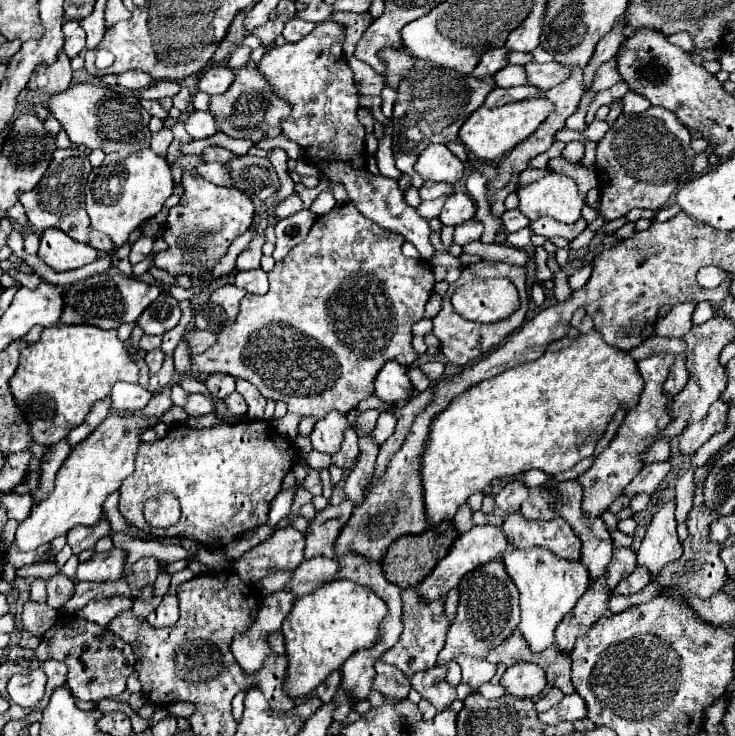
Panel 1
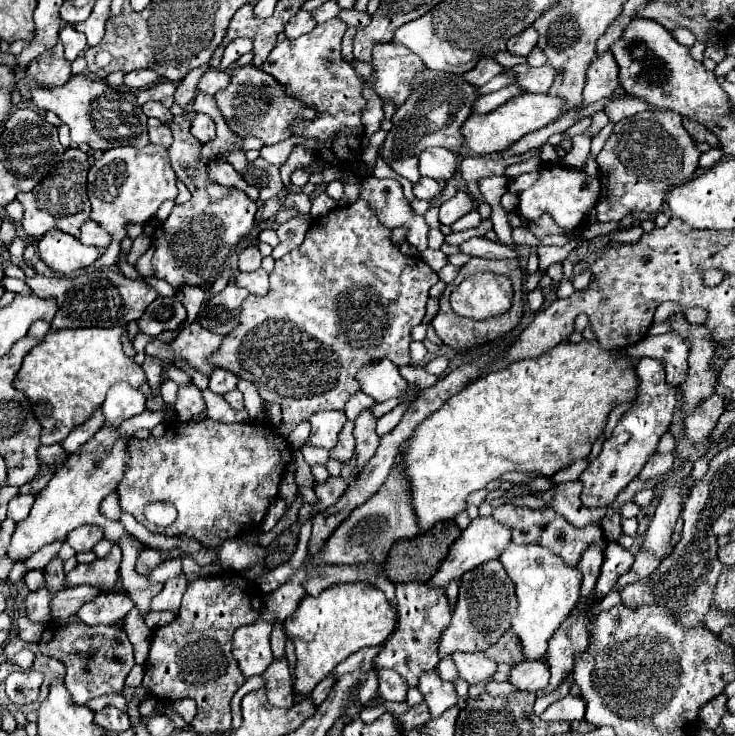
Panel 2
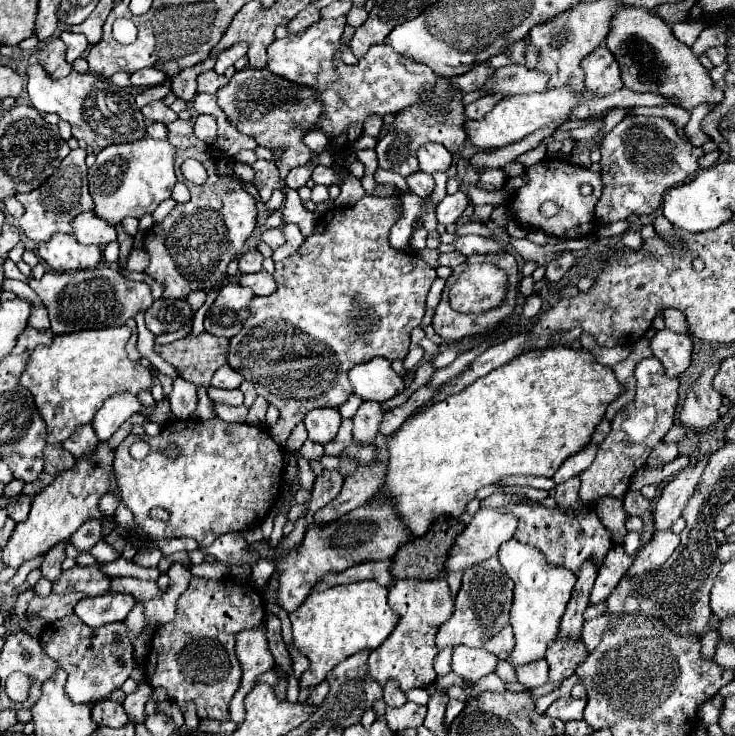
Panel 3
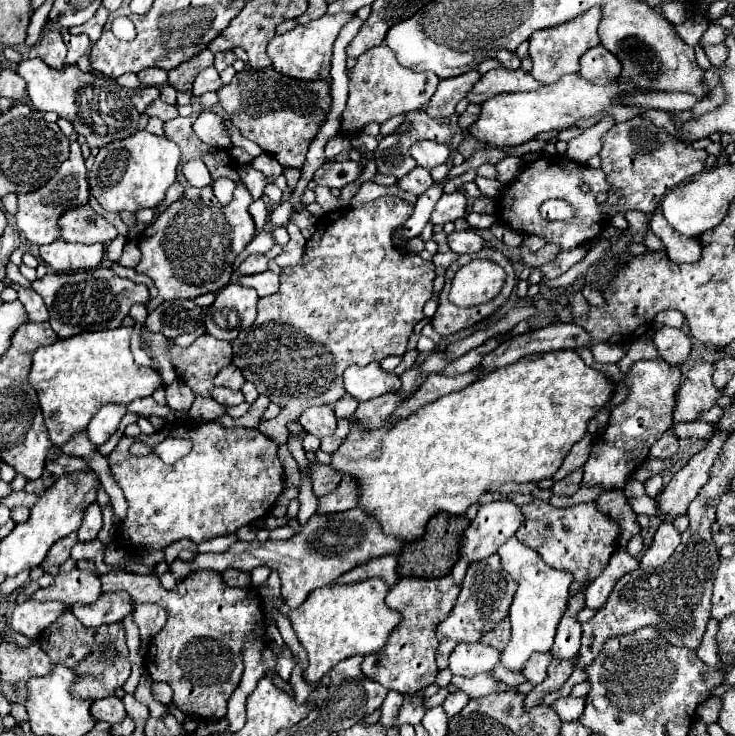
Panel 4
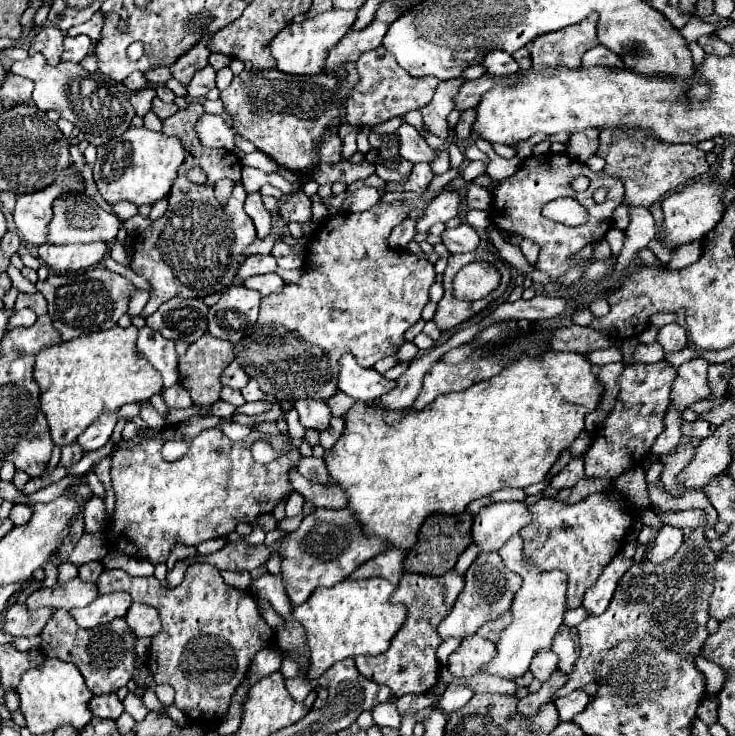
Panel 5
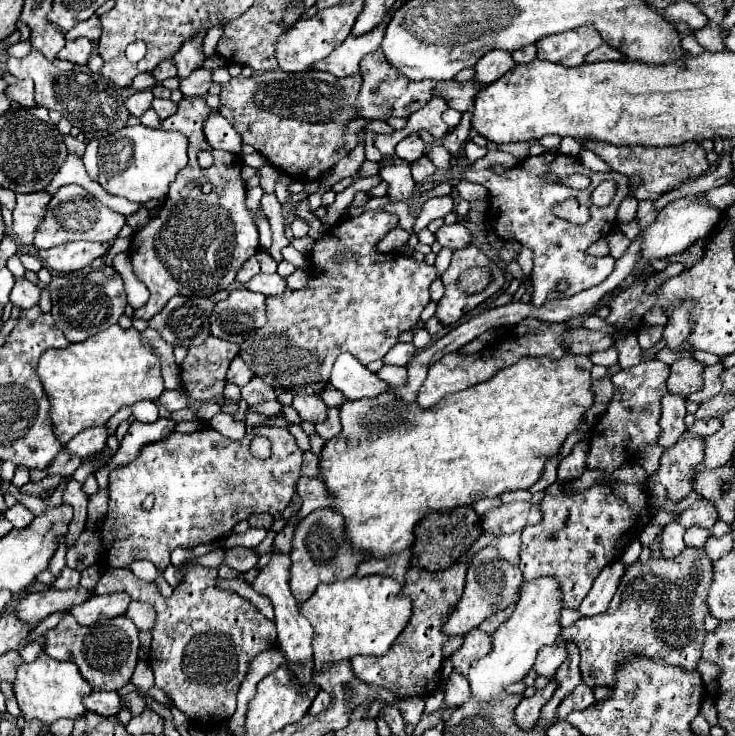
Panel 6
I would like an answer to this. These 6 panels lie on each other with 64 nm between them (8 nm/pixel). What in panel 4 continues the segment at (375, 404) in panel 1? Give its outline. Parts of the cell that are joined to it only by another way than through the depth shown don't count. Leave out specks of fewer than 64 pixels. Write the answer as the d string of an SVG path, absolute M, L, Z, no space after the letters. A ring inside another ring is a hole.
M346 394L344 398L340 398L340 400L334 404L334 414L336 414L336 418L346 418L351 420L357 408L358 400L354 400L352 396Z

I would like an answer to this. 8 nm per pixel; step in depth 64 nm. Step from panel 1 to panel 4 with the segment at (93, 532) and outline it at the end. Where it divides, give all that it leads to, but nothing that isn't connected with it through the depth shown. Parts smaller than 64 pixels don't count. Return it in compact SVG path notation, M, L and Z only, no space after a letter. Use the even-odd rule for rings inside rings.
M94 502L84 512L84 520L78 530L78 540L84 542L86 538L96 538L100 528L102 528L102 508L98 502Z

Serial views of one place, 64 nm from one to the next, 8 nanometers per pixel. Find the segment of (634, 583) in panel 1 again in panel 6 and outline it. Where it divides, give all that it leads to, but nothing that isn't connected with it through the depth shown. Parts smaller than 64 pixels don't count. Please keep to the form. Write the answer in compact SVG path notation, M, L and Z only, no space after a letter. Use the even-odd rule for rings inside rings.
M672 522L672 524L664 526L662 536L660 536L662 538L660 544L662 544L662 556L664 558L674 558L674 556L678 556L686 548L684 532L686 532L686 528L680 526L678 522Z

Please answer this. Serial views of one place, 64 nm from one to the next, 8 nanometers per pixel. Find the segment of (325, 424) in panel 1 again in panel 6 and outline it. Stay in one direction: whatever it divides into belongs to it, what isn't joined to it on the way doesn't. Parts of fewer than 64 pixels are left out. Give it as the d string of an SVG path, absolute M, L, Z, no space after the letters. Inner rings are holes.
M296 392L294 400L292 400L292 406L300 414L300 418L304 418L304 420L322 422L326 418L326 404L316 394L310 396L306 392Z

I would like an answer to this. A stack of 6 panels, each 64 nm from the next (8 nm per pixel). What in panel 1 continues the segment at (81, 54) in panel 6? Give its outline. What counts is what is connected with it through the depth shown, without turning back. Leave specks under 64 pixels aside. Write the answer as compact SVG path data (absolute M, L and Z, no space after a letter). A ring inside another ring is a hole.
M70 20L70 22L64 24L62 32L64 32L64 40L66 40L64 42L66 56L68 58L78 56L86 48L86 34L84 34L84 30L80 28L80 24L76 20Z

